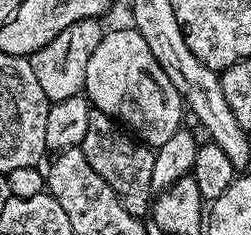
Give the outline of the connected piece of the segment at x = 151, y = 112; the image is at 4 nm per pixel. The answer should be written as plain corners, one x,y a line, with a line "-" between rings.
133,26
114,28
105,33
88,58
84,95
97,111
108,114
129,130
141,143
157,150
184,124
183,100
176,87
168,82
160,64

